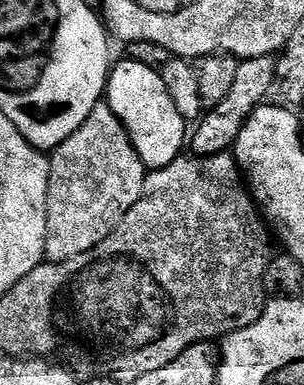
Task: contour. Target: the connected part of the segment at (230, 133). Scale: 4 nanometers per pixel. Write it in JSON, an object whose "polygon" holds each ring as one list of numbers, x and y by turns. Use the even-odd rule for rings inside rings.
{"polygon":[[244,58,237,68,237,80,233,80,233,88,229,96,221,100,221,104,210,107,194,123,189,134,189,150,196,158,208,158,214,154,228,153,234,147,237,136,241,136,241,128,253,116,258,106,268,101,267,93,272,93,275,84,275,58]]}

